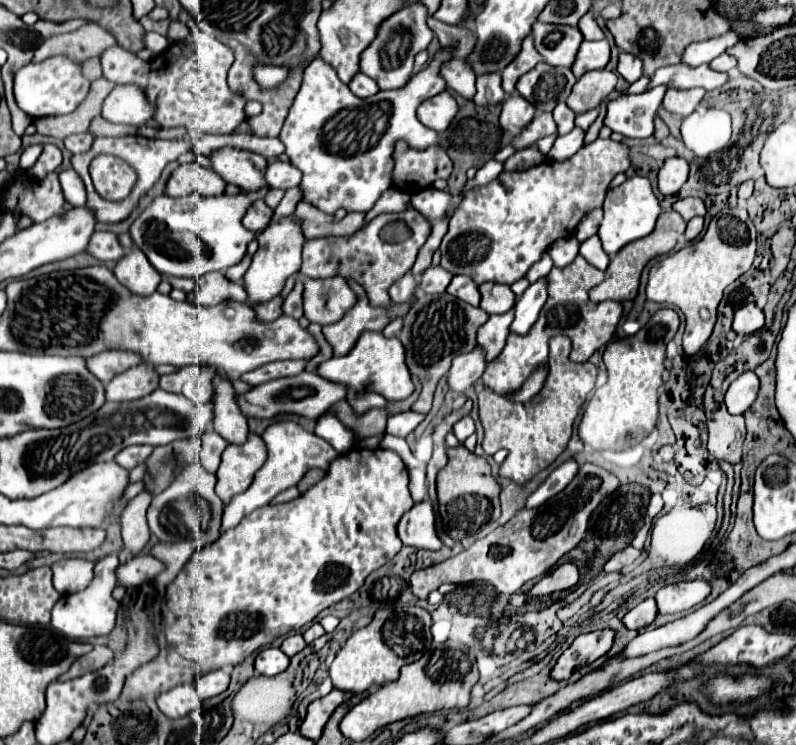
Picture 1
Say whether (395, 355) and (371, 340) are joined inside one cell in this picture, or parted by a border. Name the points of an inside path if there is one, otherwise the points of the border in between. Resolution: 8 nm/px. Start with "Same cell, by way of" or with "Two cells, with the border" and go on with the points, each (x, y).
Same cell, by way of (383, 354)

